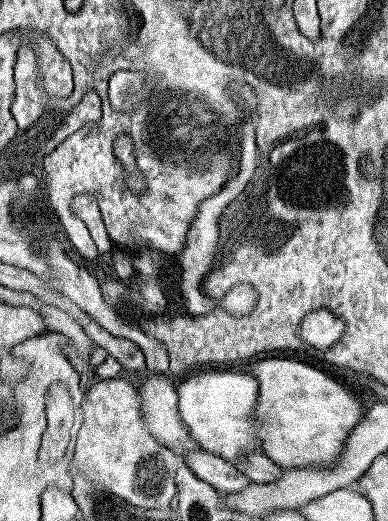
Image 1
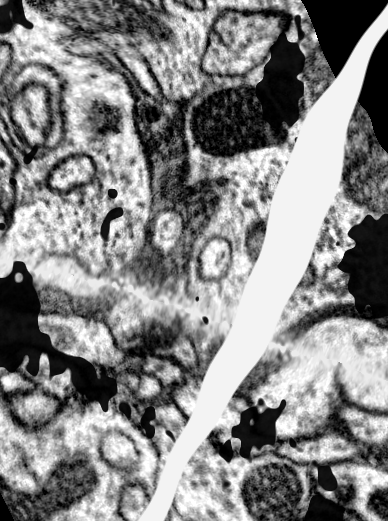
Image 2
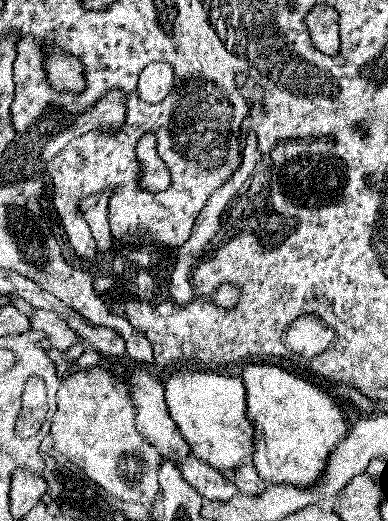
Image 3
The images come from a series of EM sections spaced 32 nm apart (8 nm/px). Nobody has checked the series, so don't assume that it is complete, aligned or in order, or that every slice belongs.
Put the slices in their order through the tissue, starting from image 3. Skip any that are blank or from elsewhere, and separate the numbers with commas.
3, 1, 2

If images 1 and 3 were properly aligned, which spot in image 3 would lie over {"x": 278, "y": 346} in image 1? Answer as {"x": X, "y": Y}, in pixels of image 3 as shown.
{"x": 263, "y": 352}

